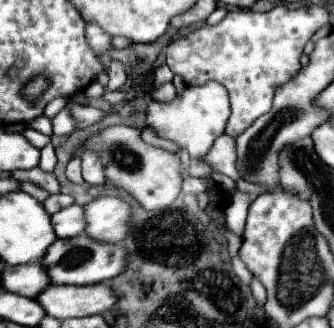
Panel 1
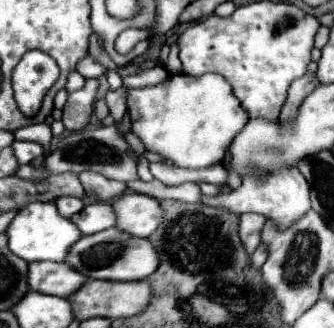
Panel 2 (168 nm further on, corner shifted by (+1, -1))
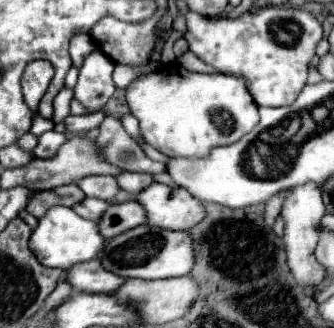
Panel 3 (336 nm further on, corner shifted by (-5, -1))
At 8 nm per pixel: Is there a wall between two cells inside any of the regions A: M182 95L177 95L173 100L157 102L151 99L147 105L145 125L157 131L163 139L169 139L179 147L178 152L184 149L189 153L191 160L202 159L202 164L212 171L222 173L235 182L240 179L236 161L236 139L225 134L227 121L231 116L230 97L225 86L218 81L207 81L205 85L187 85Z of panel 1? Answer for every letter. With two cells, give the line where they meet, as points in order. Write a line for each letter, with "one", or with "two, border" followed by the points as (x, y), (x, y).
A: two, border (224, 134), (221, 134), (213, 142), (202, 158)

